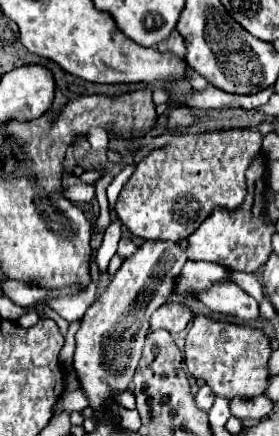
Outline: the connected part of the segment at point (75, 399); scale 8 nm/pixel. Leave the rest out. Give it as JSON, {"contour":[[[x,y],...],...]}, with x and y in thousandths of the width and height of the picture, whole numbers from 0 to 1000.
{"contour":[[[287,892],[265,899],[240,899],[226,908],[226,940],[254,947],[258,943],[294,943],[319,931],[315,915]]]}

